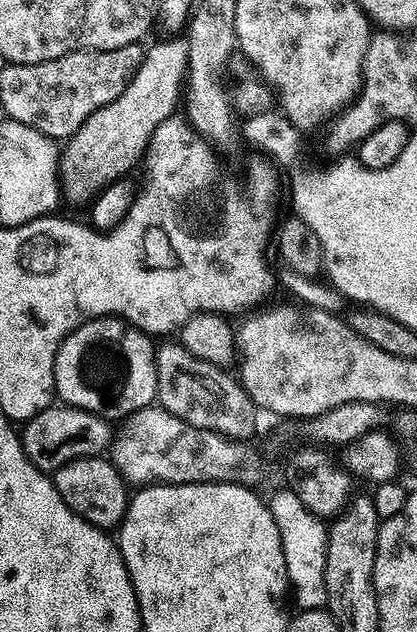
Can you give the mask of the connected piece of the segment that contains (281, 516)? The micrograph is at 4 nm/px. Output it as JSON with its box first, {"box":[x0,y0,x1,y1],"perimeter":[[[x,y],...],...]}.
{"box":[268,489,327,609],"perimeter":[[[292,489],[278,491],[268,499],[270,513],[280,529],[280,541],[284,545],[284,565],[286,577],[292,588],[292,599],[302,609],[322,609],[326,607],[326,586],[324,585],[324,565],[326,564],[327,524],[306,508],[304,501]]]}

